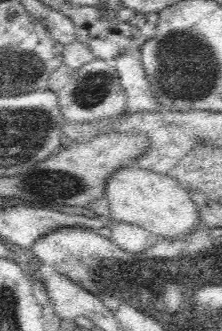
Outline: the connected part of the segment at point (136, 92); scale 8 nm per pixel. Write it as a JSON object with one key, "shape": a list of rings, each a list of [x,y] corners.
{"shape":[[[134,47],[129,51],[122,51],[111,61],[127,94],[127,112],[165,112],[155,102],[141,58],[140,51]]]}

